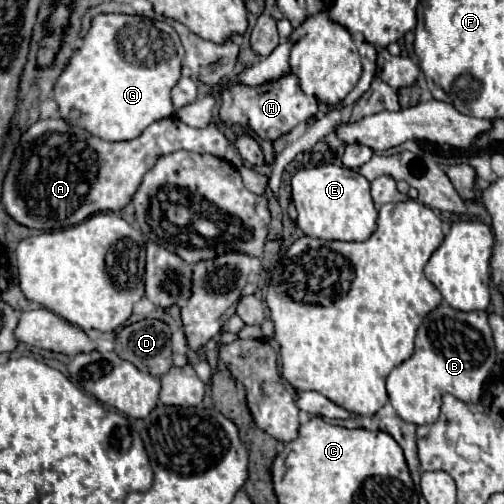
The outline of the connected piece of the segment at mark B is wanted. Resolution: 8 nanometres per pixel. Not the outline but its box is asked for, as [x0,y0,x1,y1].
[386,301,496,425]

